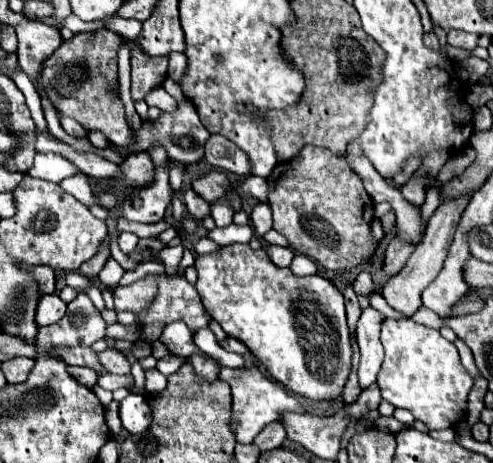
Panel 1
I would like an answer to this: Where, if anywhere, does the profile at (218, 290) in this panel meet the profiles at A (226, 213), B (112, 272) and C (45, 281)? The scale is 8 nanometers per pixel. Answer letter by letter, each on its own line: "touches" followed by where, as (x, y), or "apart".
A: apart
B: apart
C: apart

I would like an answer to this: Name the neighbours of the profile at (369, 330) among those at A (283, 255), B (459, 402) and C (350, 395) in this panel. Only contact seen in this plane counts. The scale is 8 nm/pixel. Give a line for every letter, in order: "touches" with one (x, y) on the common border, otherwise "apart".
A: apart
B: touches (383, 349)
C: touches (358, 363)

